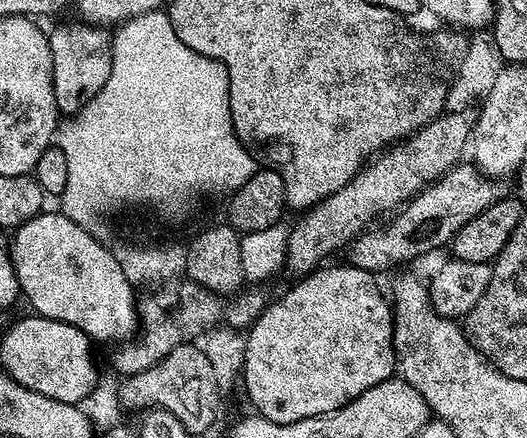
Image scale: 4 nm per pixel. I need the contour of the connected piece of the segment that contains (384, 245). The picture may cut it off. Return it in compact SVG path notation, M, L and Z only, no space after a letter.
M460 163L440 177L434 185L427 186L422 192L412 197L390 218L388 225L380 229L368 228L350 242L346 250L346 260L357 269L367 269L376 275L390 265L399 265L402 261L411 261L422 253L431 253L434 249L450 246L451 240L481 211L505 196L504 182L492 179L479 171L474 163Z

